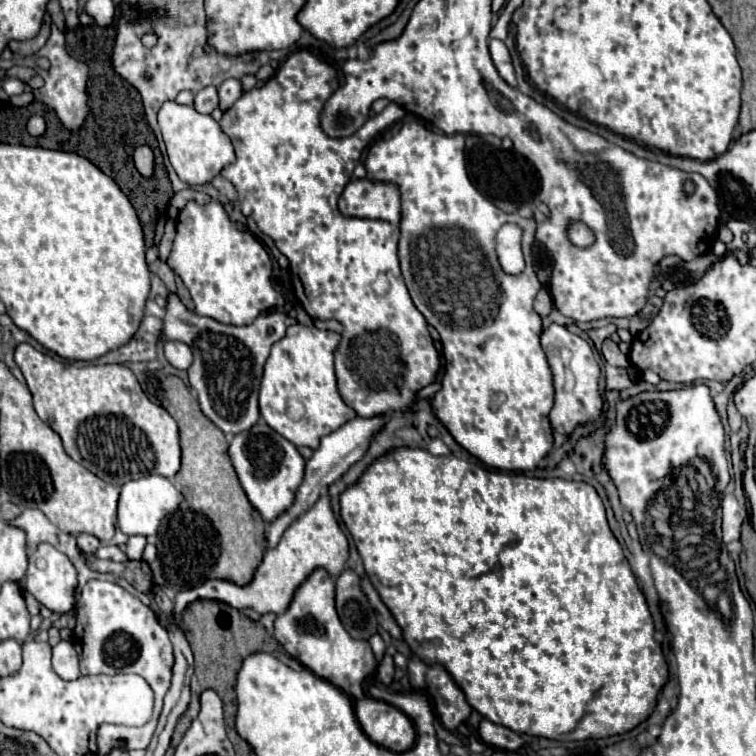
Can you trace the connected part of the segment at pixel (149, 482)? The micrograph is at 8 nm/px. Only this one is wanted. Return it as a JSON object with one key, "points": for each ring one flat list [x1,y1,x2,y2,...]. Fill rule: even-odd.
{"points":[[146,475,142,479,130,481,120,491,118,501,118,527,126,535,156,535,162,519,176,511,182,501,182,493,174,487,174,483,162,475]]}

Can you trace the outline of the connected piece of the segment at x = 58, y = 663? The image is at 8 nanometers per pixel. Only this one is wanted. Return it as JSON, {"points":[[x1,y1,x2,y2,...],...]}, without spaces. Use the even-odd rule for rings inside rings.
{"points":[[60,641,54,647,54,651,52,651,52,667,66,681,80,677,78,653,74,651,74,645,70,641]]}

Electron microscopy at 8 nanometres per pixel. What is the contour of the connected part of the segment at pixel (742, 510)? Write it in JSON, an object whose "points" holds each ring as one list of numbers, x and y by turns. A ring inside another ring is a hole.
{"points":[[724,493,722,499,722,531,724,531,724,543,730,543,740,537,740,525,746,519,746,507,738,503,738,499,732,493]]}

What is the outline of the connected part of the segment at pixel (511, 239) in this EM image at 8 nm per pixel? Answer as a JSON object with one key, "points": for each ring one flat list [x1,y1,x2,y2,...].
{"points":[[512,223,502,225,502,229,496,235,498,261,500,261,502,269,506,273,512,273,512,275,522,271,522,265,524,265,520,239,522,239,522,229,518,225,512,225]]}

